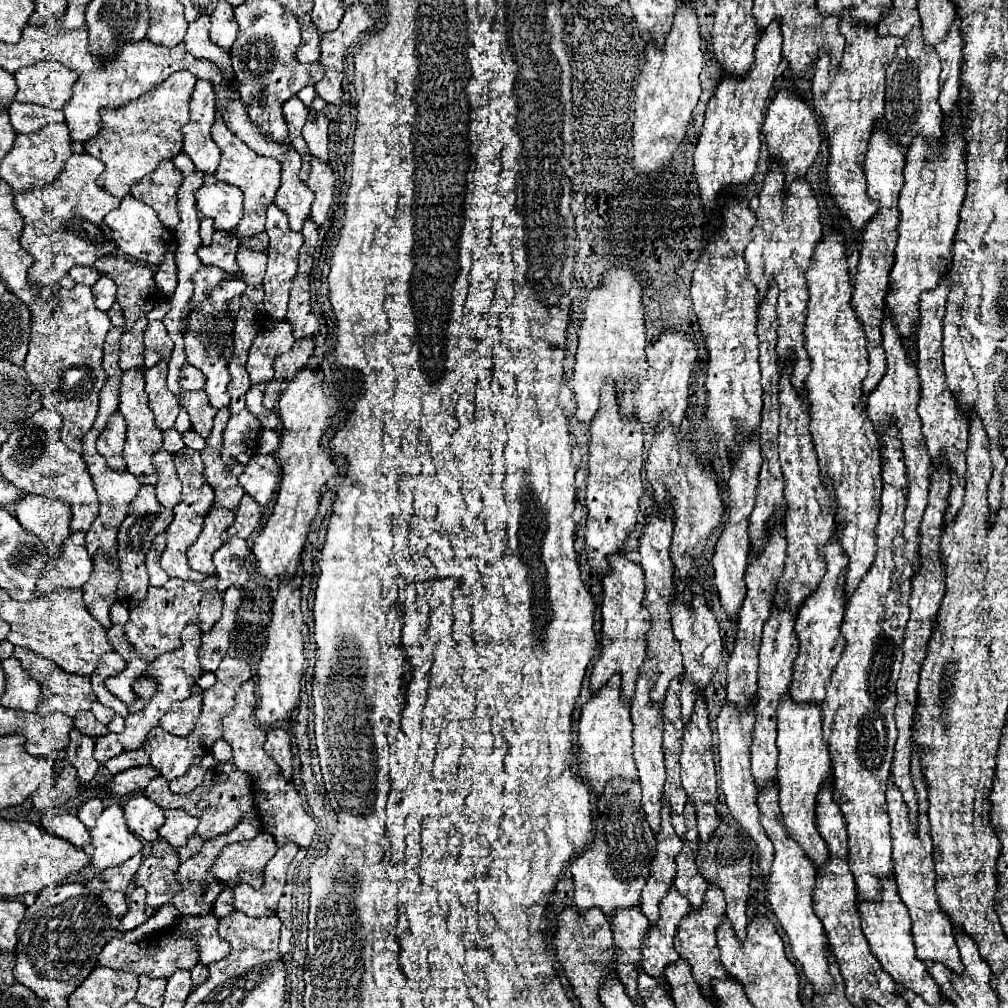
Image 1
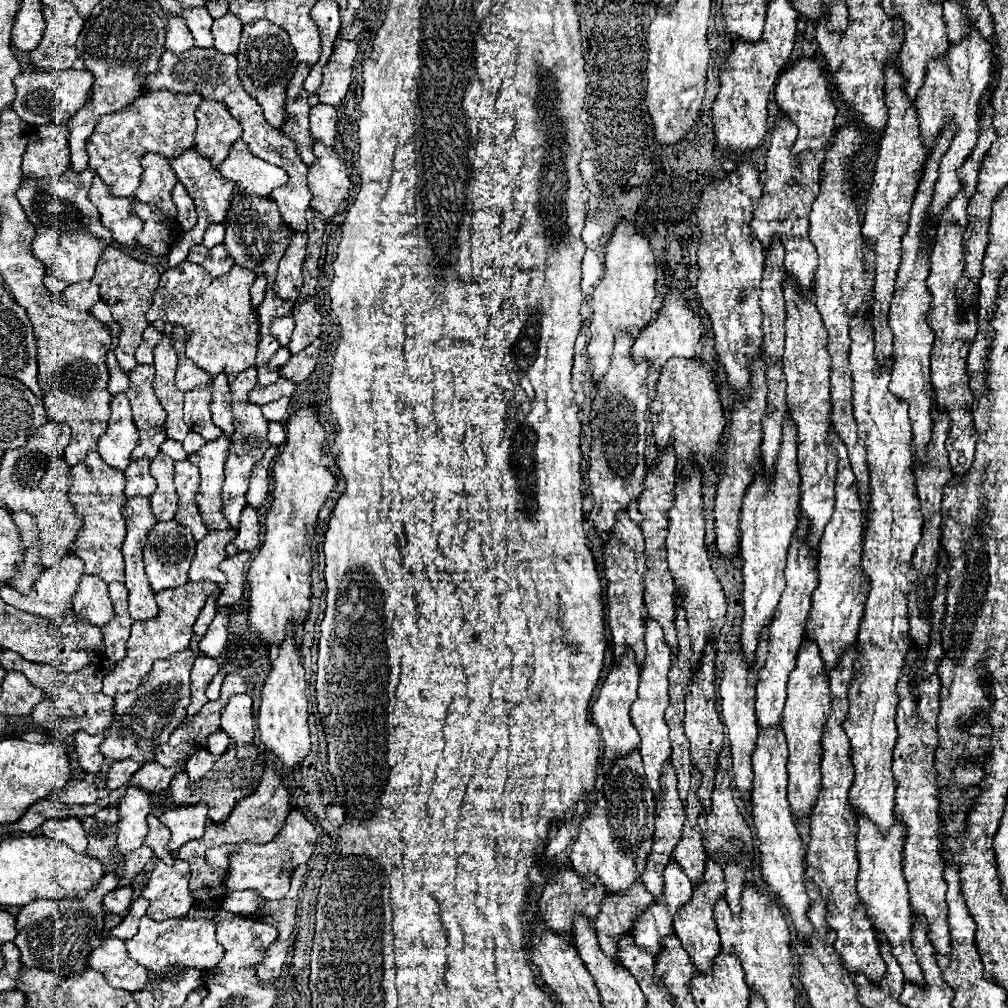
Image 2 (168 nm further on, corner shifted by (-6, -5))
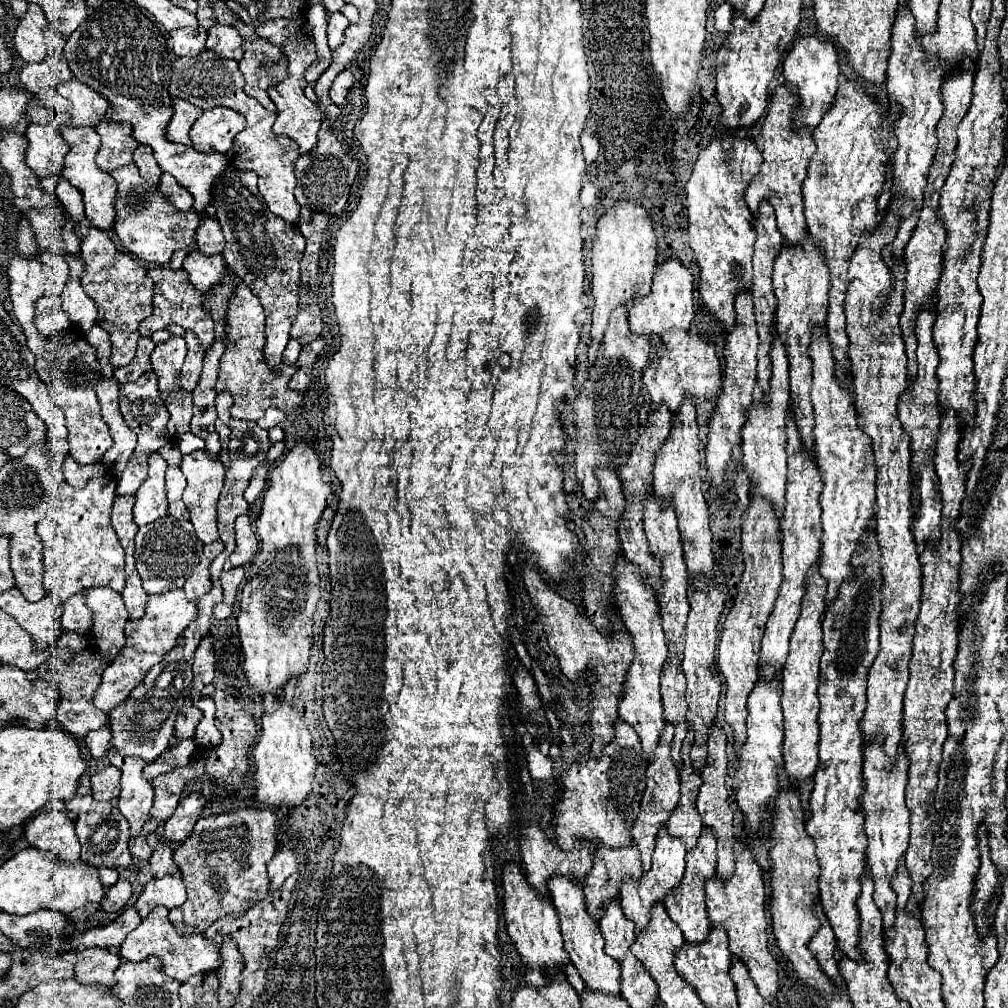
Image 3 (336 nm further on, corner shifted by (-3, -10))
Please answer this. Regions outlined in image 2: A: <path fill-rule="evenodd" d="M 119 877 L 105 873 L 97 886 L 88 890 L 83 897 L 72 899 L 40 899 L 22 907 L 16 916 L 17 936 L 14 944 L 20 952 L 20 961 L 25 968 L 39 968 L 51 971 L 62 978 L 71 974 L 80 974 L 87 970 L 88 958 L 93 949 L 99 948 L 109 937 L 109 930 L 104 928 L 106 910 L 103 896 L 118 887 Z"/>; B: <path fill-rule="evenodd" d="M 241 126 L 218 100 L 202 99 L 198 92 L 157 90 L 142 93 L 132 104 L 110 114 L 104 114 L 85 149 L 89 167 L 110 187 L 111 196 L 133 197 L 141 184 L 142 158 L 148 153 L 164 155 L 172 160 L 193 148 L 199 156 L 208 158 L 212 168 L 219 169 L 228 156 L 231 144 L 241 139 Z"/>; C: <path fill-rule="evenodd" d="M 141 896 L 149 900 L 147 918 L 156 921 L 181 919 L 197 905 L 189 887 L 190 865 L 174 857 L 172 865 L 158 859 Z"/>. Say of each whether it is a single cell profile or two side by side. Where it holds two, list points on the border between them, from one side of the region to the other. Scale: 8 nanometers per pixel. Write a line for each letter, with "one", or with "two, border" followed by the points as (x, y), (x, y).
A: one
B: two, border (202, 99), (194, 113), (196, 129), (192, 142), (193, 147)
C: one

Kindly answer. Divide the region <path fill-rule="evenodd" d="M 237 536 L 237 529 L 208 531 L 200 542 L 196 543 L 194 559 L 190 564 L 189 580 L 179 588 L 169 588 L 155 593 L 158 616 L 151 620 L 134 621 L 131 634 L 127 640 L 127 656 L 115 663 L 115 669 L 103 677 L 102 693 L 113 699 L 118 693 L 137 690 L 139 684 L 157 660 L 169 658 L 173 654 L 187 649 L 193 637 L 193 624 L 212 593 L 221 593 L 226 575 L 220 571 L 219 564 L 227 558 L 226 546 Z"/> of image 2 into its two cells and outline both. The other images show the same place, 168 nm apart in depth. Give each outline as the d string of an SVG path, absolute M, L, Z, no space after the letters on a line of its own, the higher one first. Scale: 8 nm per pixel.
M237 529L208 531L200 542L196 543L194 559L190 564L189 580L209 581L224 585L226 575L220 571L219 564L227 558L226 546L237 536Z
M188 580L179 588L169 588L155 593L155 602L159 608L158 616L144 622L134 621L127 640L127 656L115 663L115 669L111 674L103 677L102 693L114 699L118 693L137 690L157 660L169 658L187 649L193 637L193 624L205 602L212 593L221 593L221 589L221 585L213 582Z

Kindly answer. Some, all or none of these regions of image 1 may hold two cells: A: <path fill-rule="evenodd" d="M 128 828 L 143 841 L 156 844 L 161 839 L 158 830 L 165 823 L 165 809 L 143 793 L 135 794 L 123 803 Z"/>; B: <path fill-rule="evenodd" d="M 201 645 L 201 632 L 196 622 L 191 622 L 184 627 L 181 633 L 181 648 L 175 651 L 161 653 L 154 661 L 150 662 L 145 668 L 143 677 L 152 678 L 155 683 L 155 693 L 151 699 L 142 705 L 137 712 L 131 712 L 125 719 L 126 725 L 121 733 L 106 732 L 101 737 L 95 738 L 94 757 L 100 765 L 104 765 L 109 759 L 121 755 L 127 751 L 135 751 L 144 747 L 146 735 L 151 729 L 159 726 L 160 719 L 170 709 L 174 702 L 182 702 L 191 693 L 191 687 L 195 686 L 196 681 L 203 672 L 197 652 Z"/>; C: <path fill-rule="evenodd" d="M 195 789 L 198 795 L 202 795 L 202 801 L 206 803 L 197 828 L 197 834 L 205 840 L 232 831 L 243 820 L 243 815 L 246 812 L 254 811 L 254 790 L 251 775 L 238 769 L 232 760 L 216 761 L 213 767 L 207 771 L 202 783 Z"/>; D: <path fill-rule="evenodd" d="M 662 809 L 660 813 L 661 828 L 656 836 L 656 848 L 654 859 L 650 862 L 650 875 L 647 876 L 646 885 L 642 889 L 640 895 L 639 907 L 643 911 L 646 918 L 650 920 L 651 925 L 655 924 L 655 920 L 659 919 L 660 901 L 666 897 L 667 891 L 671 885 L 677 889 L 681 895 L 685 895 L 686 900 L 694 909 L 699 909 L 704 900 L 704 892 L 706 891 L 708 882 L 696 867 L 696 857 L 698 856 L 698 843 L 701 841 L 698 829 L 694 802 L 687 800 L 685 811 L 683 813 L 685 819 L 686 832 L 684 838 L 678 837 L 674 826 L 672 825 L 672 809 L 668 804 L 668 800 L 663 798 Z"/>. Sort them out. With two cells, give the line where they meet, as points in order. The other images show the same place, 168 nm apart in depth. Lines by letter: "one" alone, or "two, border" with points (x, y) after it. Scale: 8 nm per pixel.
A: one
B: one
C: one
D: two, border (683, 838), (681, 848), (674, 858), (675, 875), (673, 883)

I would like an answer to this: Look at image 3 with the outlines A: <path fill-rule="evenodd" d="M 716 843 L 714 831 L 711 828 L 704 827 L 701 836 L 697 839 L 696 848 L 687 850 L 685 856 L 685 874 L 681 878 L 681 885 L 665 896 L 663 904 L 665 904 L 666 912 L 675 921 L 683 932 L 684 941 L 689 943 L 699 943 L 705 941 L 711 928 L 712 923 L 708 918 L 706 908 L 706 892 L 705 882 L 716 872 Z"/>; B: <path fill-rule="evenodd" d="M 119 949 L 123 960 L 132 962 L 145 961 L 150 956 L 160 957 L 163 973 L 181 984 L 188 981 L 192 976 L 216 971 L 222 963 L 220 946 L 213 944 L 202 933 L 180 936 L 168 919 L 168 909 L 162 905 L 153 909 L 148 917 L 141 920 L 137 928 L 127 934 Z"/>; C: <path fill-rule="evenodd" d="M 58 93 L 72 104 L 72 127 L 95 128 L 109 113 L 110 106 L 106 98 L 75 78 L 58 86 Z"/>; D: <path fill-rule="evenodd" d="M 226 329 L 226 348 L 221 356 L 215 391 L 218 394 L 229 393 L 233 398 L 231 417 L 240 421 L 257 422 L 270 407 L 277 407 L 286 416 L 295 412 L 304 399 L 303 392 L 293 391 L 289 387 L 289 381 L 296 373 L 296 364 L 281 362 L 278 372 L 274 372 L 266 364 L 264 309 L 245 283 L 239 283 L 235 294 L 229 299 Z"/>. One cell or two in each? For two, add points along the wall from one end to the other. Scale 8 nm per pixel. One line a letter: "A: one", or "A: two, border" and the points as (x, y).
A: one
B: one
C: one
D: one

